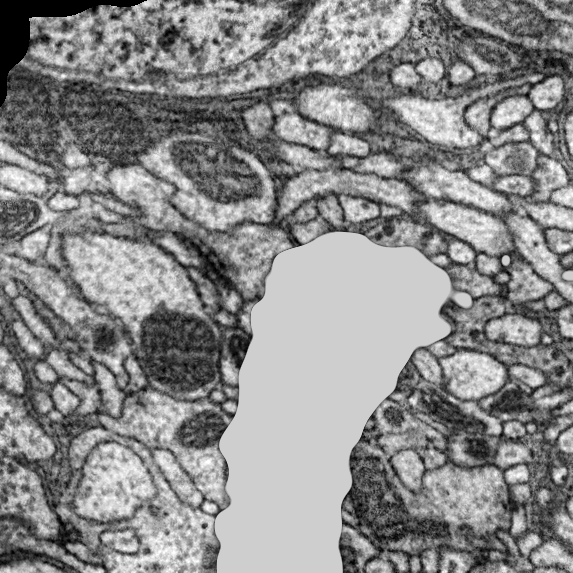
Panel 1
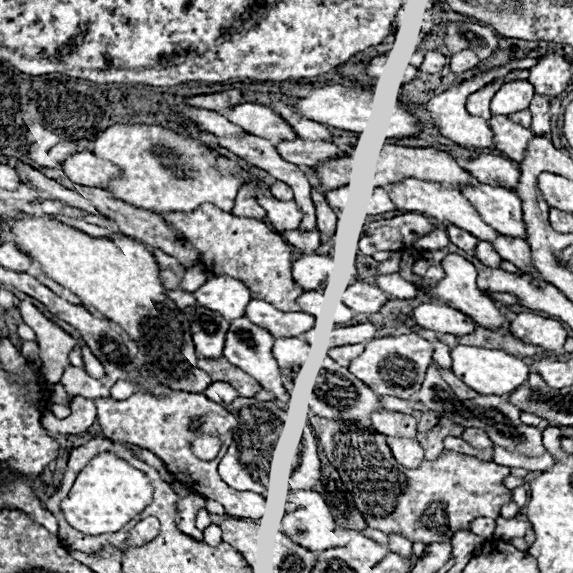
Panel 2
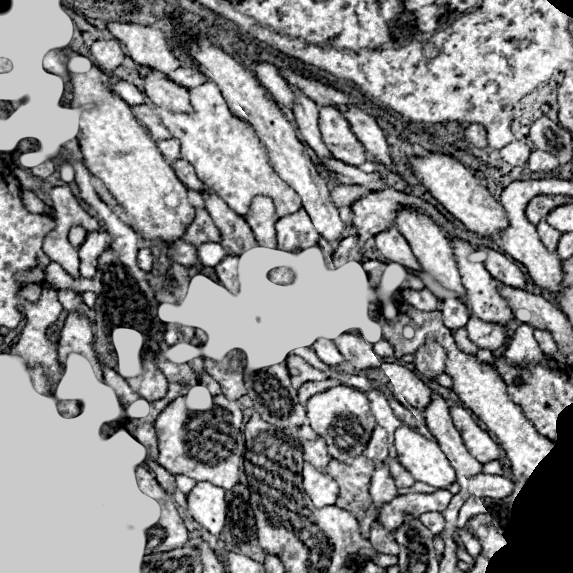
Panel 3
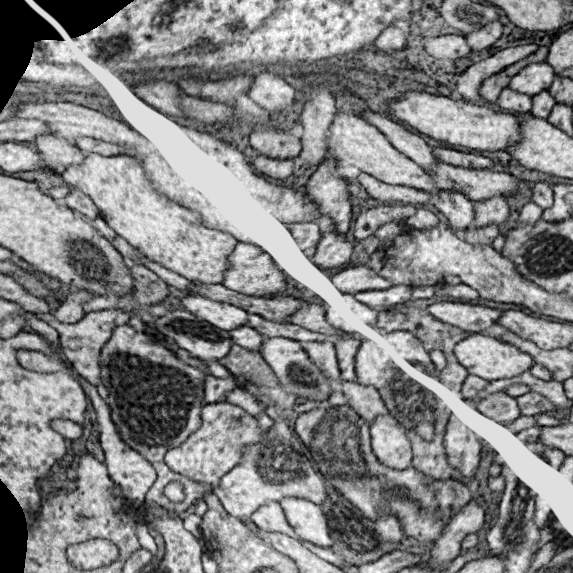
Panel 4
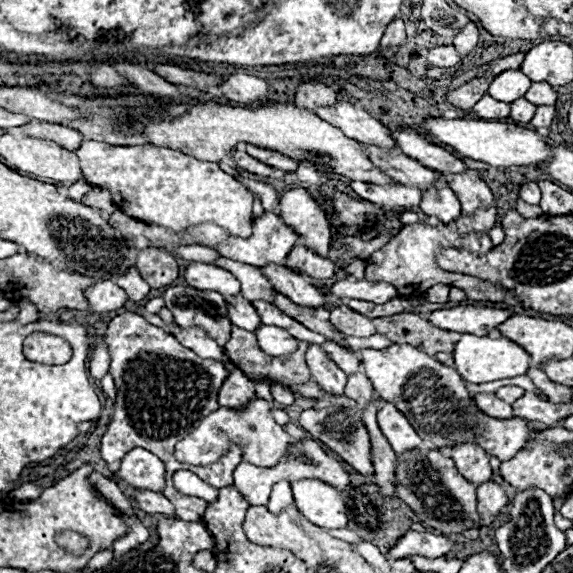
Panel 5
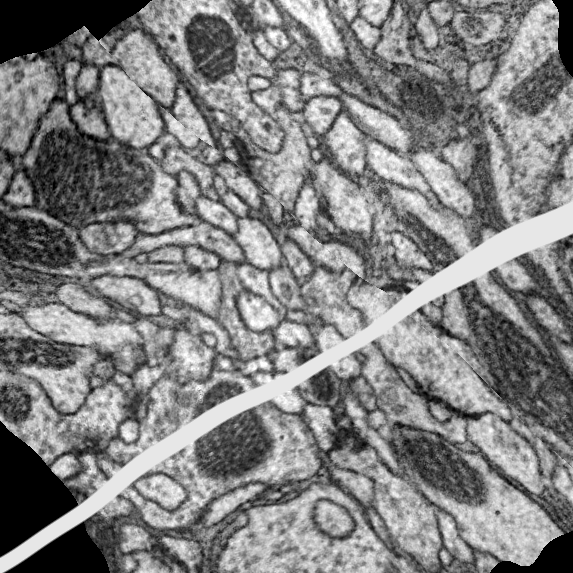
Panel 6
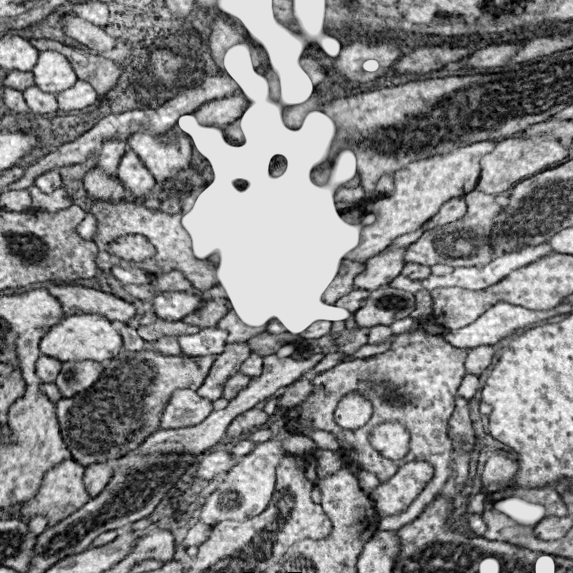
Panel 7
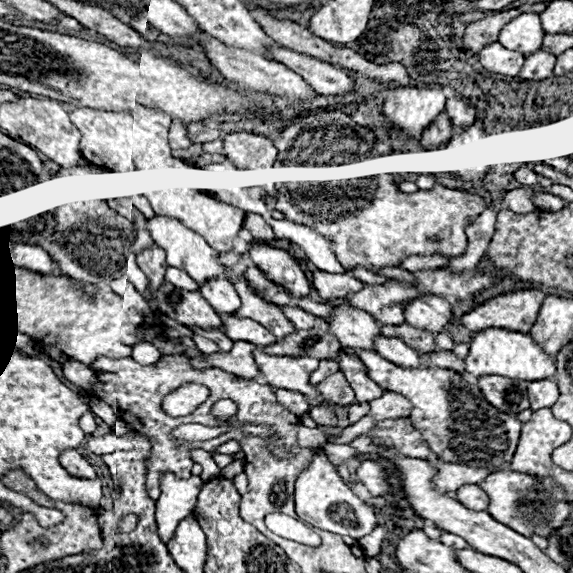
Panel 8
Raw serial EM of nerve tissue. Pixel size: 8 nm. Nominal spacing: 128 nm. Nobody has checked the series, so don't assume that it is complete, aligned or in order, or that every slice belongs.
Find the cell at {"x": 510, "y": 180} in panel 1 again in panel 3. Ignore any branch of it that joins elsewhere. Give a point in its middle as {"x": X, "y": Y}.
{"x": 502, "y": 269}

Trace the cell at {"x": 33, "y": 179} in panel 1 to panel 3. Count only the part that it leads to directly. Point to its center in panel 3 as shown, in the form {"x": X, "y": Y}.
{"x": 111, "y": 54}

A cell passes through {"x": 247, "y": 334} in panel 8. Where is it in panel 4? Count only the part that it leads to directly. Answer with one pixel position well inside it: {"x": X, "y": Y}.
{"x": 298, "y": 376}

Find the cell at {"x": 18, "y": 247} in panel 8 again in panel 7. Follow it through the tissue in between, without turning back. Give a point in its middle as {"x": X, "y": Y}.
{"x": 474, "y": 278}

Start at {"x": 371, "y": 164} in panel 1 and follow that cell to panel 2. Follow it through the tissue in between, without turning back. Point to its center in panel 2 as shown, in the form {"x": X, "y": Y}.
{"x": 298, "y": 152}

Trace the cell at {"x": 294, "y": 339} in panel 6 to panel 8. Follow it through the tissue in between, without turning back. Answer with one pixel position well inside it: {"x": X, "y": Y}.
{"x": 221, "y": 295}

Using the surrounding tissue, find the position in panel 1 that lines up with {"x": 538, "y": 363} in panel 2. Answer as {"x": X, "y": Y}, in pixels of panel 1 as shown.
{"x": 520, "y": 363}

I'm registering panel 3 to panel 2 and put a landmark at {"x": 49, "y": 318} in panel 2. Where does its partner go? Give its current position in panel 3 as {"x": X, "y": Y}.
{"x": 72, "y": 205}

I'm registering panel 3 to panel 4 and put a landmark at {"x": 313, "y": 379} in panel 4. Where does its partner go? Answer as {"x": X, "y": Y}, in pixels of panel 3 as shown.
{"x": 276, "y": 389}

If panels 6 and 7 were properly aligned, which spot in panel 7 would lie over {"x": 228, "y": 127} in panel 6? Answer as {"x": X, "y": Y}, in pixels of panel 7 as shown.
{"x": 113, "y": 281}

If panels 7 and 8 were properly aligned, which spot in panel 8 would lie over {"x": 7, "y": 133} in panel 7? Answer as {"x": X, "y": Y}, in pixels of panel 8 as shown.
{"x": 569, "y": 105}

